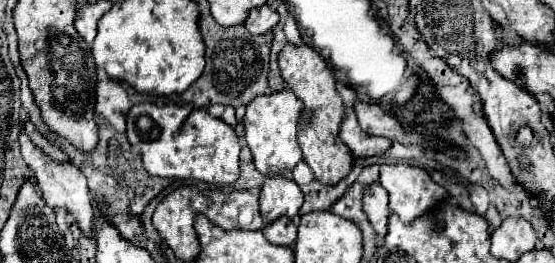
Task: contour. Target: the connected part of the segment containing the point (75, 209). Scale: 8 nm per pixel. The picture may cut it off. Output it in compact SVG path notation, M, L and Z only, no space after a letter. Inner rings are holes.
M22 130L20 132L20 148L22 148L22 158L24 162L28 164L28 170L30 174L34 174L34 180L42 192L42 198L44 202L50 206L50 208L58 208L62 206L76 222L76 226L80 228L80 232L86 236L86 238L94 238L94 206L90 202L90 194L88 194L88 186L86 186L86 178L82 176L82 172L72 166L72 164L56 164L54 160L50 160L46 154L42 154L42 150L38 150L26 136L26 132Z

